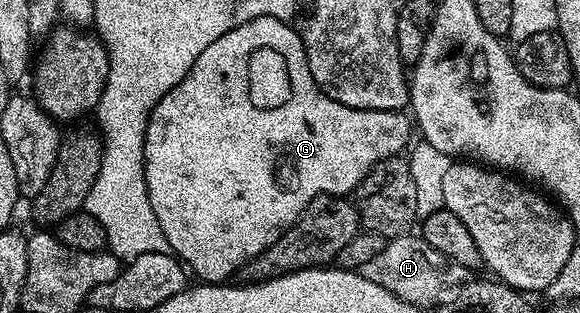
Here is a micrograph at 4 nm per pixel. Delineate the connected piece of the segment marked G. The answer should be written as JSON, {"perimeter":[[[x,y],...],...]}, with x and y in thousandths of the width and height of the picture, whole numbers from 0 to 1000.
{"perimeter":[[[443,54],[422,80],[409,80],[388,118],[374,118],[347,182],[333,208],[333,220],[309,262],[264,348],[253,390],[250,425],[250,489],[247,537],[250,540],[250,591],[257,617],[257,655],[264,655],[264,681],[271,681],[271,706],[278,706],[278,732],[291,770],[295,802],[331,869],[345,879],[357,911],[378,911],[398,875],[410,869],[433,827],[440,827],[464,783],[471,783],[512,709],[534,649],[548,623],[603,626],[619,581],[653,524],[653,482],[671,482],[667,431],[667,380],[653,380],[653,355],[636,348],[609,348],[602,335],[588,335],[574,310],[567,310],[540,259],[540,233],[533,220],[529,160],[522,153],[522,115],[514,96],[502,89],[500,70],[471,54]]]}

